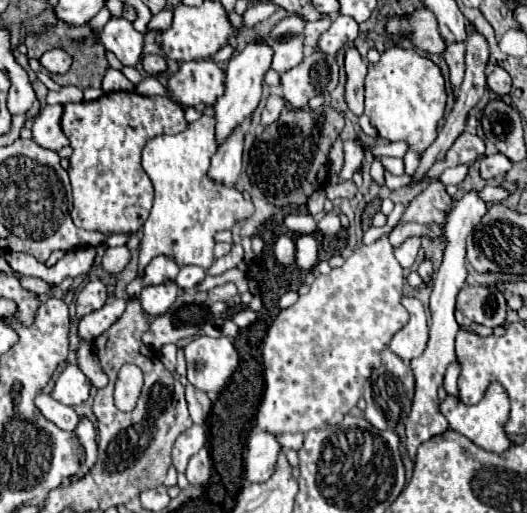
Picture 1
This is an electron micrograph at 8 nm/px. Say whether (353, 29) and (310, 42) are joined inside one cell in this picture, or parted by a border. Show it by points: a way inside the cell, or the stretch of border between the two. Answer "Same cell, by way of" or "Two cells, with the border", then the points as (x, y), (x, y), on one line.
Two cells, with the border (318, 51), (319, 38), (325, 32), (327, 32), (327, 30), (329, 30), (332, 24), (332, 19)

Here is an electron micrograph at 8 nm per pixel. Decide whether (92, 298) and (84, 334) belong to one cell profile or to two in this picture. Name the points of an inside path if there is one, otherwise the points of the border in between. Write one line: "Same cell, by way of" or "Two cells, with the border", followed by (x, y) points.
Two cells, with the border (79, 319), (83, 318), (83, 316), (86, 316), (87, 314), (90, 314), (91, 312), (95, 312), (95, 310), (100, 310), (107, 303), (108, 298)

